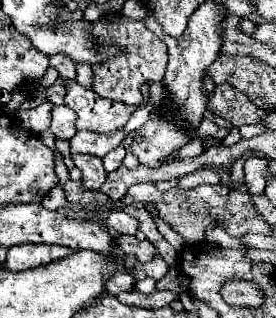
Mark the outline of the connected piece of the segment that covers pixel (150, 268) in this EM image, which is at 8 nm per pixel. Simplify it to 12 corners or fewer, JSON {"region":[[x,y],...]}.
{"region":[[157,255],[142,269],[148,277],[159,281],[169,266]]}

